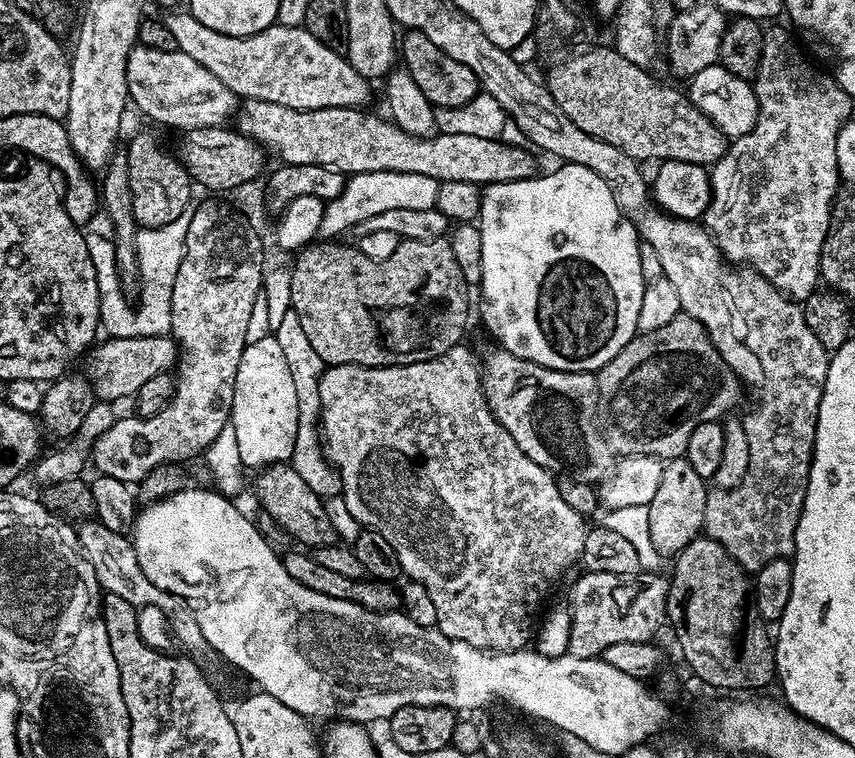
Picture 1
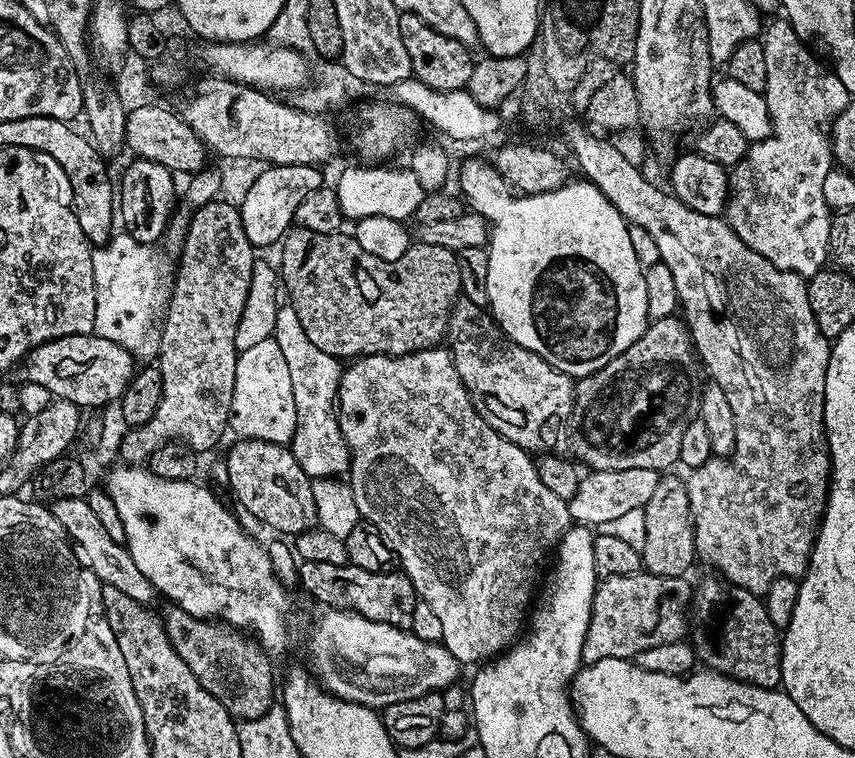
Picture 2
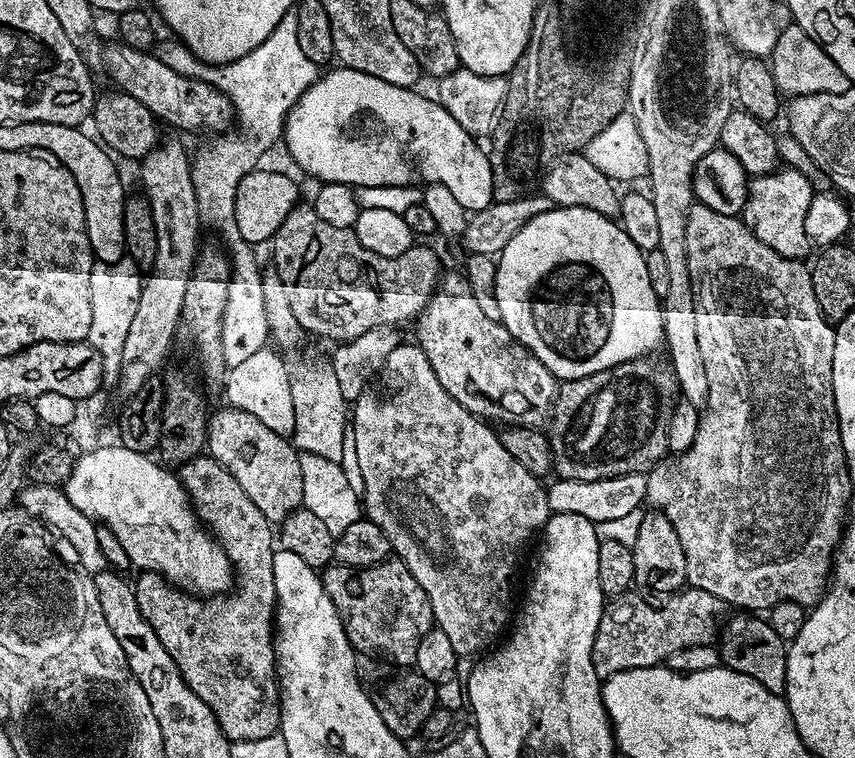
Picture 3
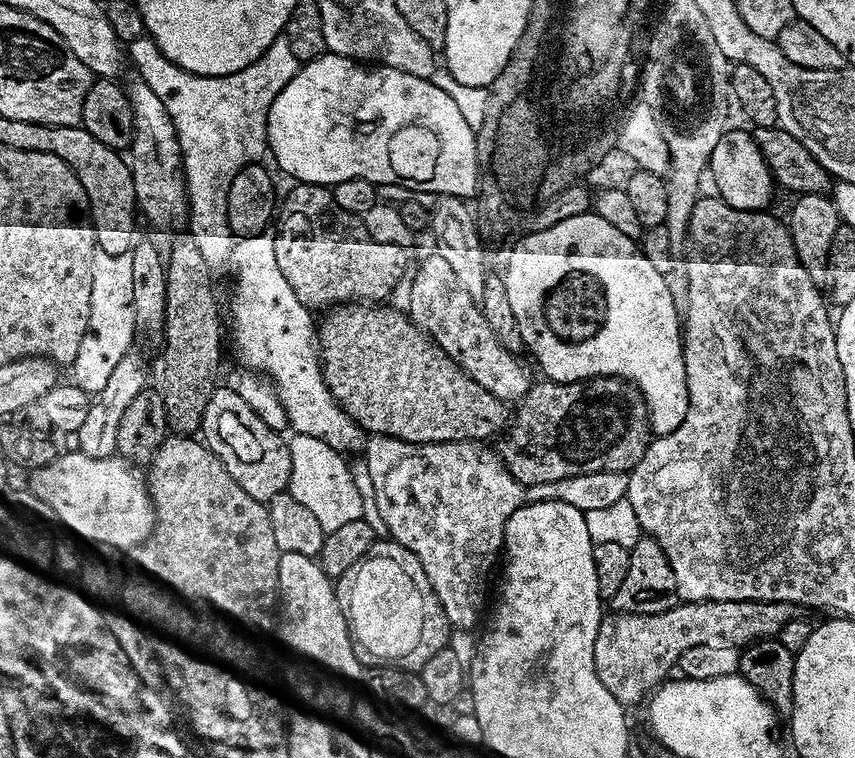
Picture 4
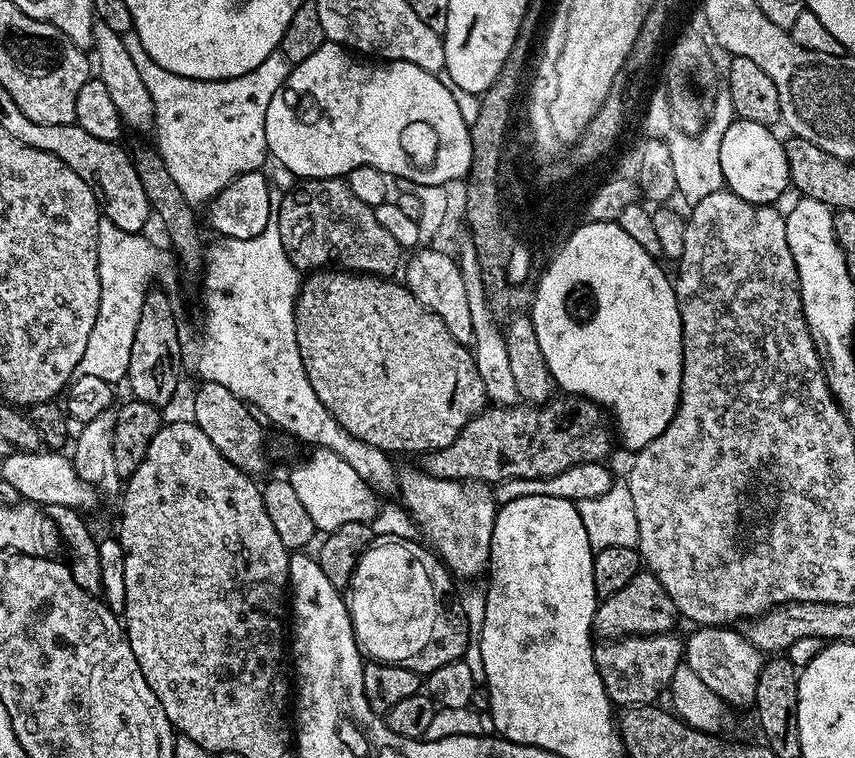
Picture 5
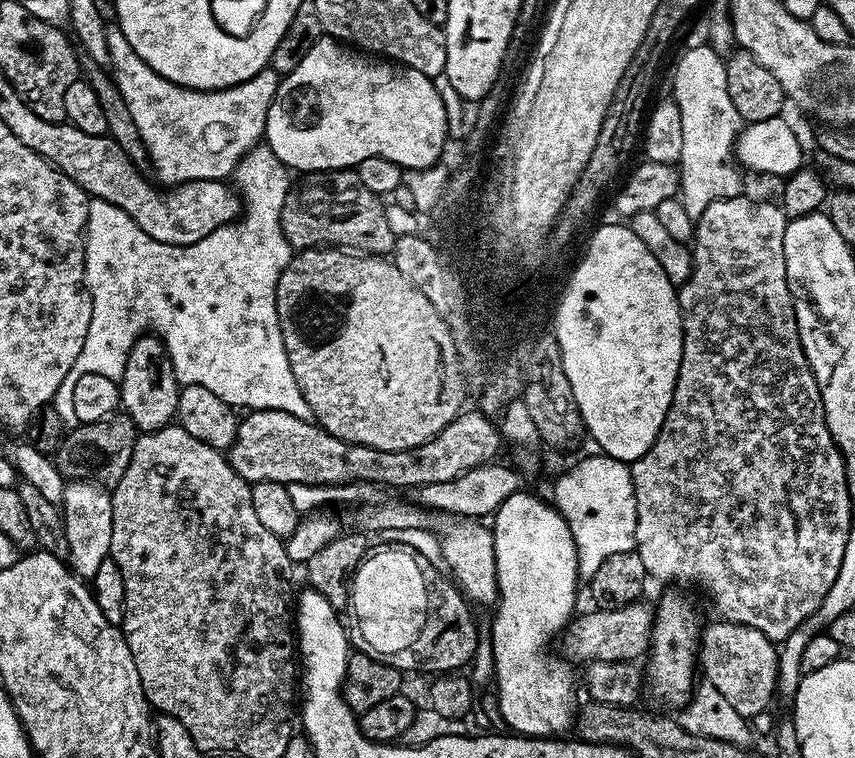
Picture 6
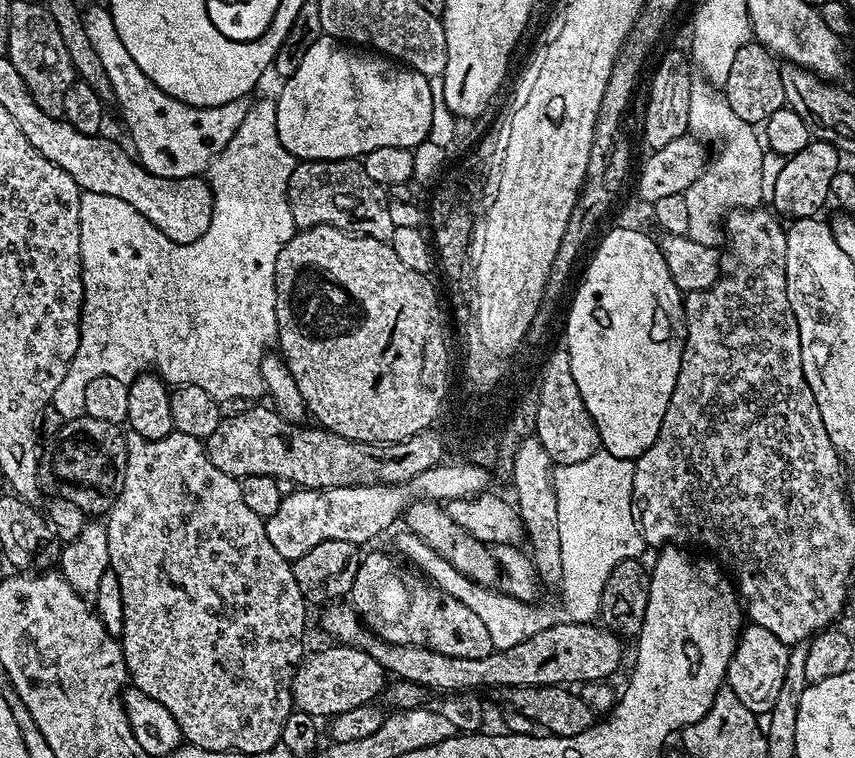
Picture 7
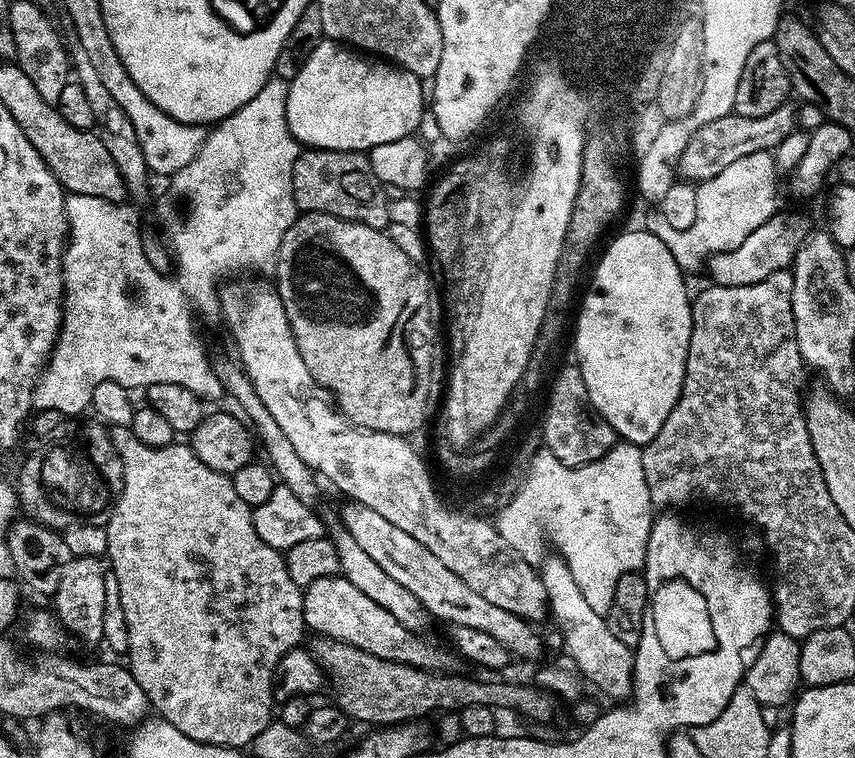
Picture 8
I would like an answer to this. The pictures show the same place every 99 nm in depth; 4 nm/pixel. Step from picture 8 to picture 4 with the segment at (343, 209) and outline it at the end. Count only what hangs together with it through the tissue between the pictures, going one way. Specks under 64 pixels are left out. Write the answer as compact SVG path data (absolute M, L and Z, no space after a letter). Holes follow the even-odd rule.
M297 183L296 188L288 192L288 197L278 208L280 229L275 229L274 258L278 258L278 266L286 282L290 282L290 290L298 296L310 310L327 309L349 302L384 302L388 295L400 284L400 279L409 271L408 248L399 248L386 242L378 242L366 230L363 219L346 210L342 210L334 202L331 191L323 184Z

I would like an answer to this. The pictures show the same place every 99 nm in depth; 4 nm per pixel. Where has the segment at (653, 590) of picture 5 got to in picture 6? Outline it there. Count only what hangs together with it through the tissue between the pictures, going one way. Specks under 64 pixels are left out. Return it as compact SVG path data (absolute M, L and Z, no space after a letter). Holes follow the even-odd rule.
M638 599L633 604L600 606L595 609L597 612L588 612L585 616L577 615L569 620L562 633L563 655L572 662L639 661L639 656L643 657L652 647L652 630L656 623L653 605L644 603L643 599Z

